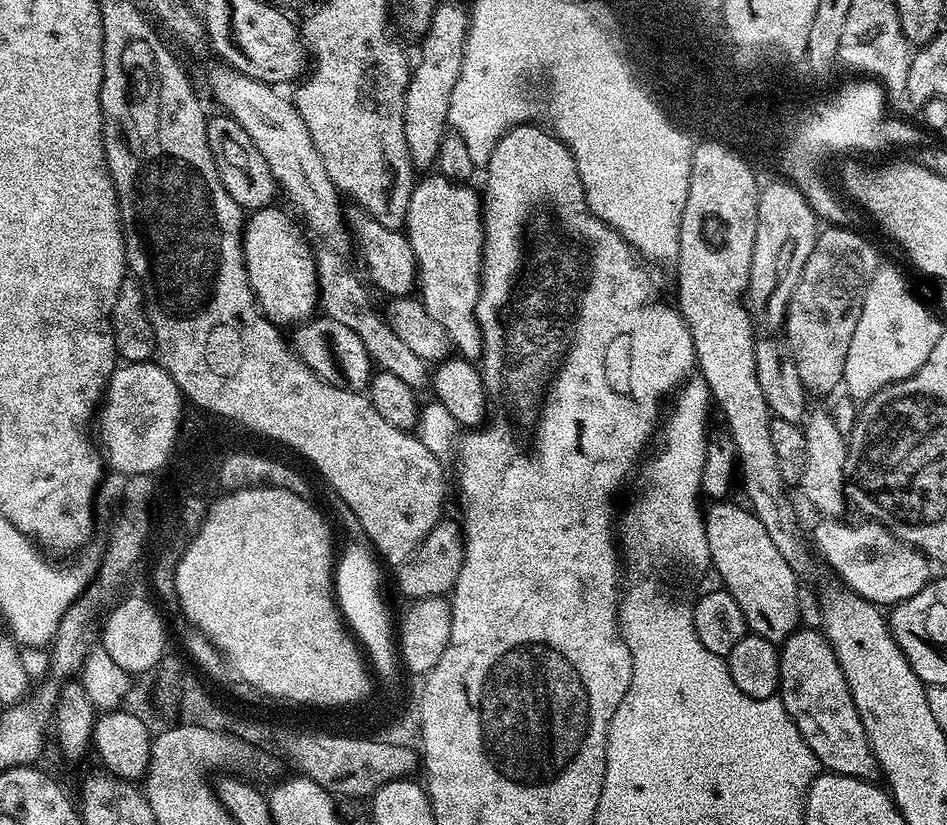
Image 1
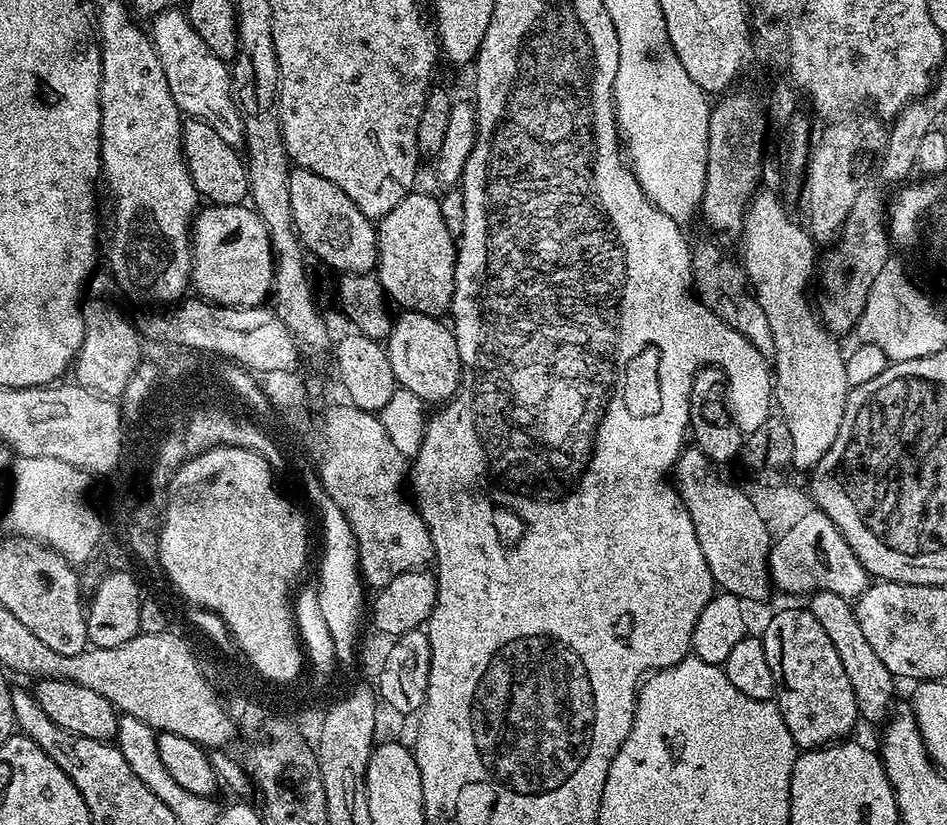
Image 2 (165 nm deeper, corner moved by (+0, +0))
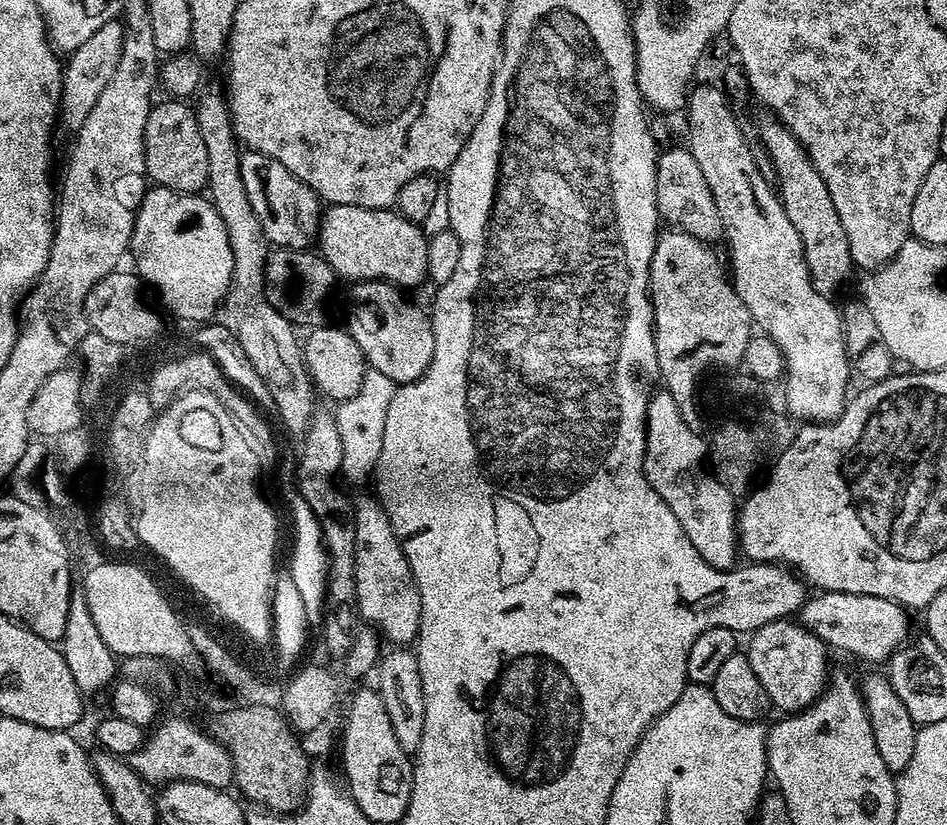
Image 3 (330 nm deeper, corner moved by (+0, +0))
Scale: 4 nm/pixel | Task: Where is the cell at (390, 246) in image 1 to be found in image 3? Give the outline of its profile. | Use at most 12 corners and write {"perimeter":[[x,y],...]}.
{"perimeter":[[240,157],[246,198],[269,245],[304,250],[322,201],[282,162]]}

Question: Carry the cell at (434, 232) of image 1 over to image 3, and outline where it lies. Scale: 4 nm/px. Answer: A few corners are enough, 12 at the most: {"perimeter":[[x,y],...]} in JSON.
{"perimeter":[[333,204],[319,255],[348,282],[428,280],[423,227]]}

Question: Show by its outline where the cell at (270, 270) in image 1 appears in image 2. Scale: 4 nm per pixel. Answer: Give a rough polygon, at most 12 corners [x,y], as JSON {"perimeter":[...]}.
{"perimeter":[[244,204],[193,221],[190,284],[205,301],[263,305],[270,234]]}

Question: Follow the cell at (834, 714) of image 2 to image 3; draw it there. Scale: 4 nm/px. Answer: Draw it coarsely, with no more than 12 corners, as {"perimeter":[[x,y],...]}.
{"perimeter":[[792,618],[751,633],[769,705],[801,712],[826,687],[823,640]]}

